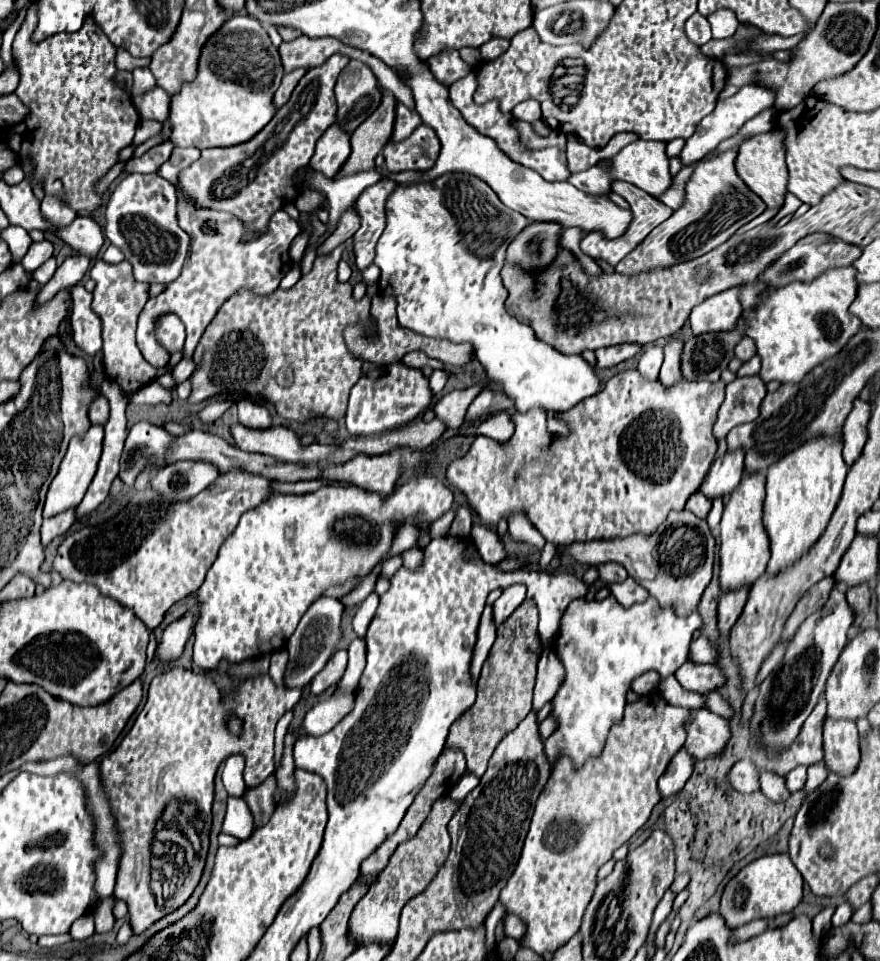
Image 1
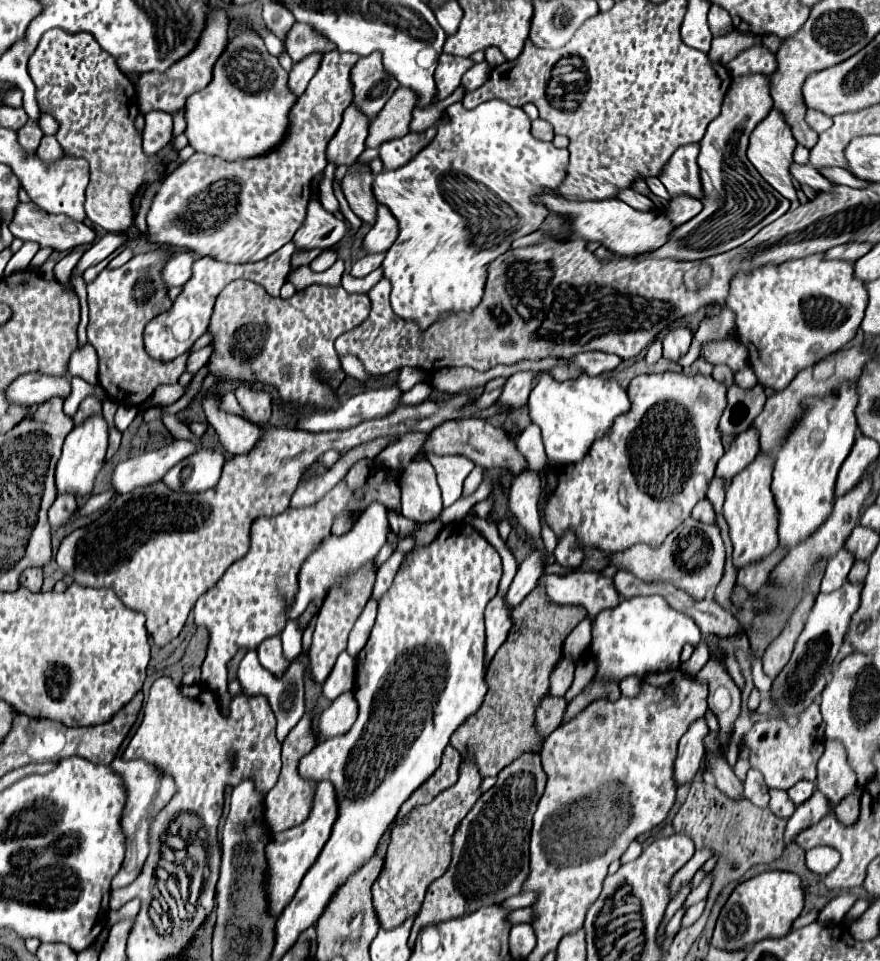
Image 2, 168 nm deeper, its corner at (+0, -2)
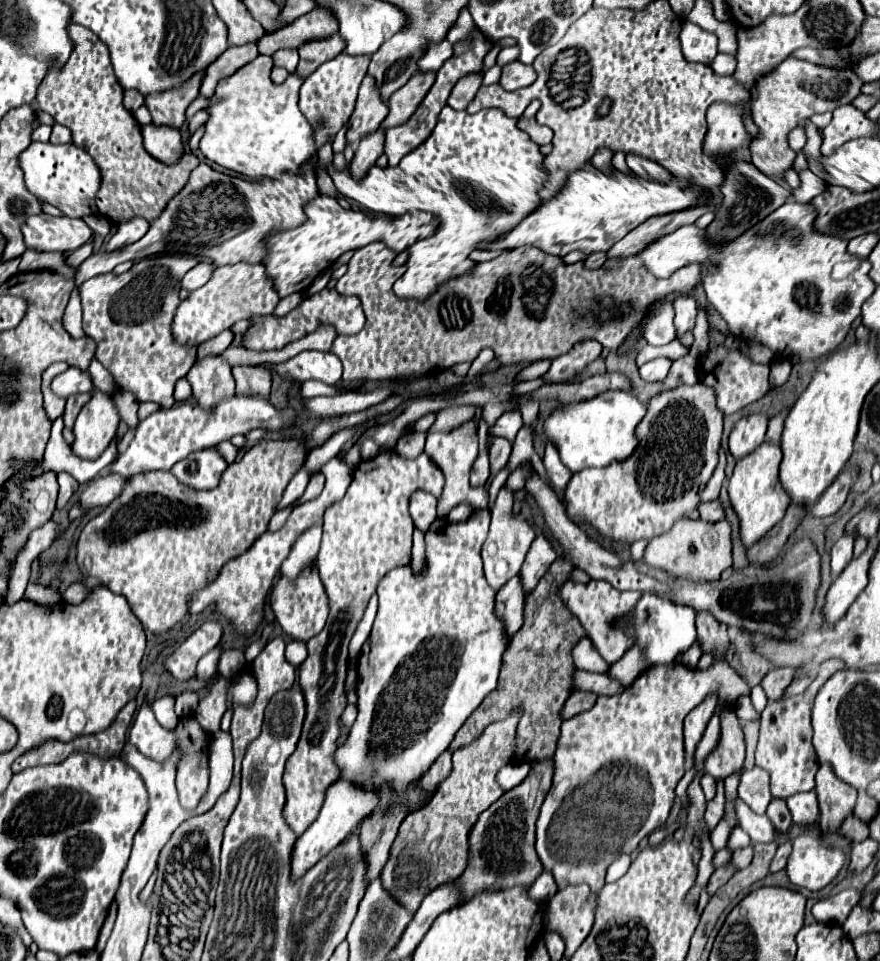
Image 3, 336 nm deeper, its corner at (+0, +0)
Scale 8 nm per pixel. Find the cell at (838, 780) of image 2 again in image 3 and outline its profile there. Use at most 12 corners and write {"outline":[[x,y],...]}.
{"outline":[[829,765],[815,775],[819,823],[835,833],[853,811],[857,789]]}

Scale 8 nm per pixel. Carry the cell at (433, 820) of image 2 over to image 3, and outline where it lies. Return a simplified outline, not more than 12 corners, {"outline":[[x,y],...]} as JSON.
{"outline":[[519,713],[453,753],[453,771],[411,811],[383,889],[407,911],[467,865],[477,813],[497,771]]}

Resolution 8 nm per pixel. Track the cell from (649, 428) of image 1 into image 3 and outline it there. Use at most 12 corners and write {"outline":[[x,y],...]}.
{"outline":[[703,381],[653,395],[627,461],[563,493],[629,545],[697,509],[723,413]]}

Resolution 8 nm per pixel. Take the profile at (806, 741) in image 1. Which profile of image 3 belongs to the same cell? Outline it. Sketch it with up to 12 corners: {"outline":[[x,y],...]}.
{"outline":[[769,701],[755,763],[771,795],[815,787],[811,701]]}

